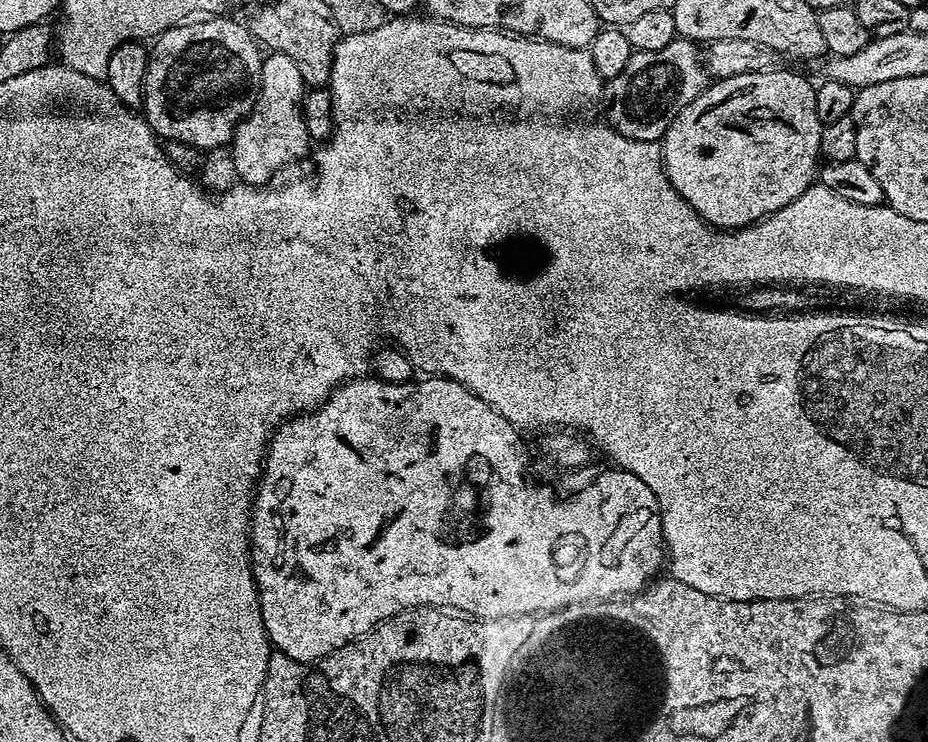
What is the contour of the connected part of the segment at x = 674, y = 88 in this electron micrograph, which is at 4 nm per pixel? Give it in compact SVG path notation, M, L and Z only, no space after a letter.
M677 38L670 46L662 46L662 50L633 51L630 62L626 62L626 70L618 74L618 78L607 81L602 88L602 116L614 131L626 138L635 140L663 141L670 122L682 110L682 106L690 106L698 94L708 87L710 77L707 67L702 63L702 52L691 40Z

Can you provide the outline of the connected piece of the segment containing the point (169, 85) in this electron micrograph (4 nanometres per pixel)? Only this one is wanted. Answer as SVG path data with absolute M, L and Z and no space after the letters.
M200 18L195 22L185 22L155 37L151 45L144 79L142 115L157 137L165 141L186 143L203 150L231 145L236 127L256 106L262 70L261 45L253 38L247 23L220 19L224 18Z

